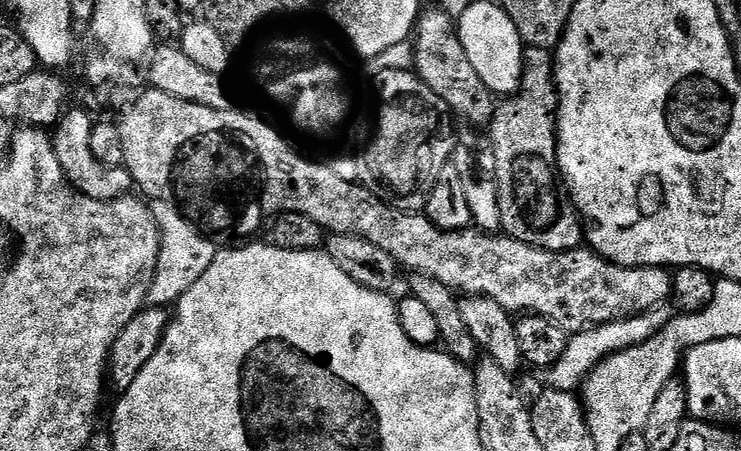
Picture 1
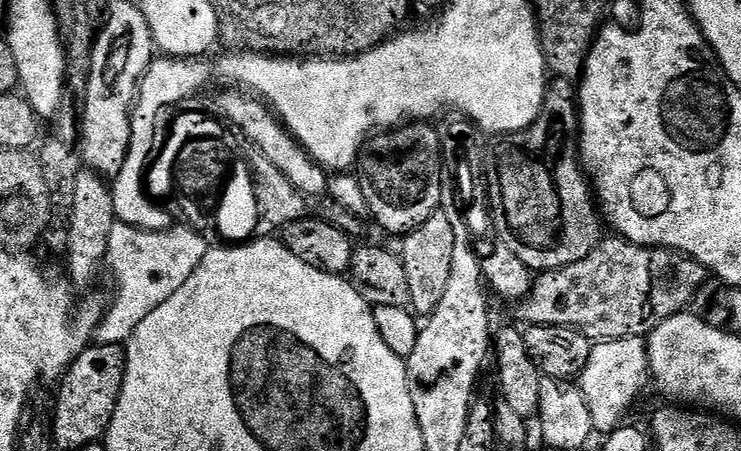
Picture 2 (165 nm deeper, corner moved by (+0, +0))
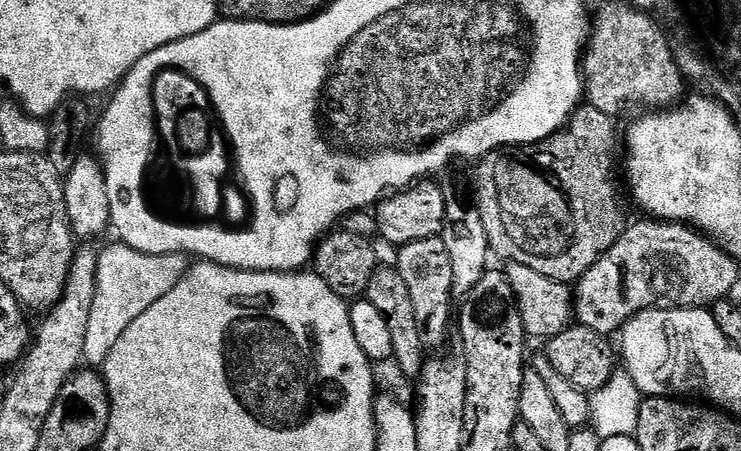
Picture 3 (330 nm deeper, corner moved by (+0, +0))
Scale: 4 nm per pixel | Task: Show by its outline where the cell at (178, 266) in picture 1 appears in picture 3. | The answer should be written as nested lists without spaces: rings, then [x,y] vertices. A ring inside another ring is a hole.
[[[115,242],[100,250],[96,263],[94,301],[90,310],[89,326],[86,328],[83,361],[92,368],[103,367],[115,343],[134,320],[144,314],[159,298],[168,294],[188,272],[189,257],[178,255],[147,255],[136,252],[123,242]]]

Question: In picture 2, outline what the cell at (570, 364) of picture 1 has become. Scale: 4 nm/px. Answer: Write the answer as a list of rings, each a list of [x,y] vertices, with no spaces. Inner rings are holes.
[[[643,337],[599,341],[593,345],[586,370],[578,378],[578,387],[585,396],[595,431],[607,434],[623,423],[623,416],[629,410],[648,382],[648,345]]]

